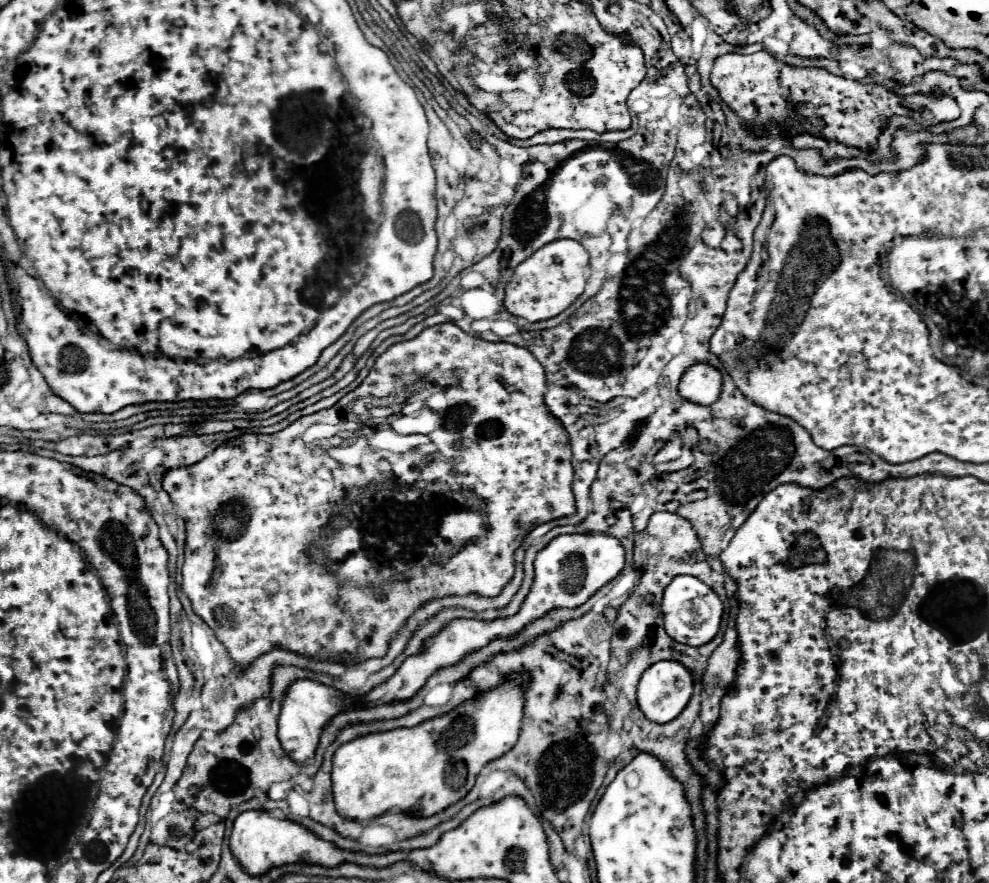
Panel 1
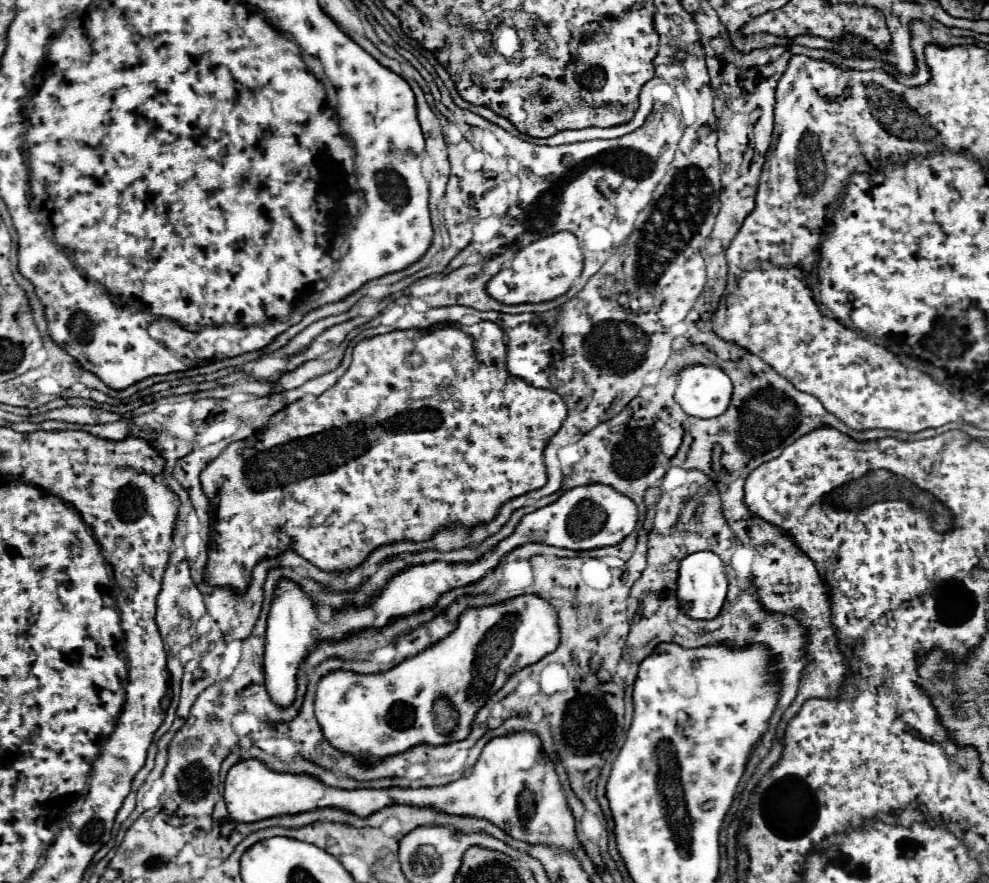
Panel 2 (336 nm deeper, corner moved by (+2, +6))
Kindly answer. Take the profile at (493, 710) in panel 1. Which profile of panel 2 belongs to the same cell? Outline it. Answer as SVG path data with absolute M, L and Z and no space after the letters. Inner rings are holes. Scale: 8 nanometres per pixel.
M538 593L514 597L506 603L490 607L470 607L458 617L456 629L424 651L406 657L386 675L350 675L350 671L330 671L316 687L316 719L326 739L342 753L354 755L366 763L386 755L402 753L414 745L444 745L460 741L470 733L476 711L504 685L518 669L540 661L560 643L556 607Z

